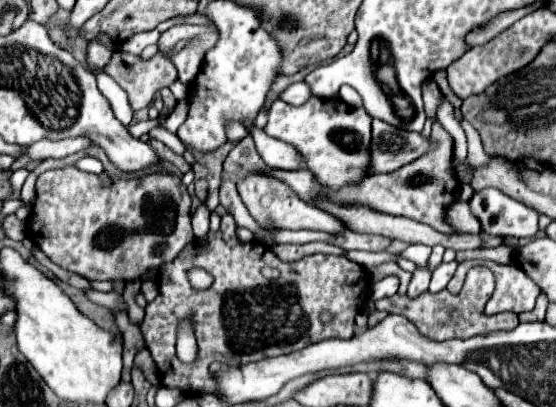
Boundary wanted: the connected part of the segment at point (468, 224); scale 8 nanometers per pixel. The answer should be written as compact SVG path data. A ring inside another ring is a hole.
M468 202L452 204L448 210L448 218L458 228L458 232L464 232L464 234L478 234L480 232L480 224L478 224L478 220L474 220L474 214L470 212Z

